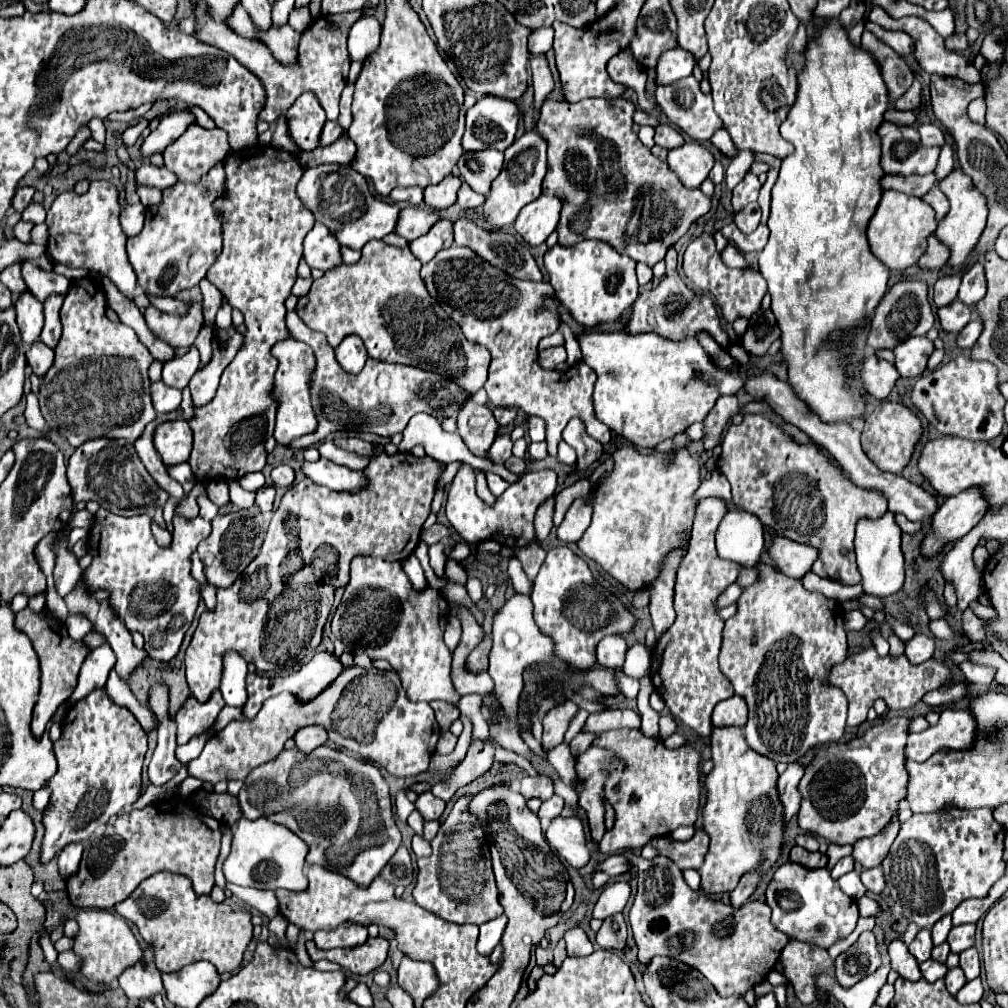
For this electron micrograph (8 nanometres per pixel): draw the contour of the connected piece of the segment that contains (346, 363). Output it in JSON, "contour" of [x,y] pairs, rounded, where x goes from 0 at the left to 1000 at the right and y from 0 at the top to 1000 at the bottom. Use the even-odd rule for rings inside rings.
{"contour":[[[350,331],[342,333],[338,337],[338,341],[332,345],[332,355],[342,369],[346,369],[346,371],[358,369],[358,365],[362,363],[362,357],[364,357],[360,337],[356,333],[350,333]]]}

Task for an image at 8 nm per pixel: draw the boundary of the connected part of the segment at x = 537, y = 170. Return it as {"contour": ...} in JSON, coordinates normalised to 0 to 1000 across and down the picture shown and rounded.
{"contour":[[[525,129],[513,137],[501,153],[501,163],[497,173],[487,181],[485,194],[479,202],[479,216],[491,228],[505,228],[519,204],[537,194],[537,181],[543,169],[543,151],[541,141],[533,135],[533,129]]]}

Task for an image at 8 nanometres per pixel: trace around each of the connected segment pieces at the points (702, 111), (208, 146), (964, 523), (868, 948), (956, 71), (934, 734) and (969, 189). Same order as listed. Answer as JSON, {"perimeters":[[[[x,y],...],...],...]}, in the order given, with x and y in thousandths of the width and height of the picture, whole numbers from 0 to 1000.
{"perimeters":[[[[688,75],[678,77],[678,79],[672,79],[672,81],[666,81],[666,83],[652,83],[650,99],[658,107],[660,115],[666,119],[666,123],[674,125],[676,131],[680,131],[688,139],[699,141],[699,139],[705,137],[705,133],[711,127],[717,125],[715,119],[713,119],[713,115],[707,111],[705,93],[697,93],[695,87],[693,87],[693,81]]],[[[189,123],[186,125],[184,133],[180,133],[172,143],[168,143],[162,151],[162,157],[164,157],[164,167],[168,167],[178,181],[182,183],[197,183],[207,167],[211,167],[213,163],[217,163],[223,153],[227,149],[227,141],[225,141],[225,133],[219,129],[219,127],[199,127],[197,123]]],[[[959,484],[947,492],[941,492],[926,512],[926,524],[916,536],[916,552],[928,552],[938,538],[945,538],[957,532],[981,506],[981,498],[973,484]]],[[[856,925],[852,933],[836,946],[830,948],[830,974],[834,978],[846,978],[850,972],[866,966],[874,958],[874,948],[866,925]]],[[[866,6],[864,12],[862,12],[862,20],[868,22],[868,24],[872,24],[872,26],[878,28],[878,30],[896,30],[896,32],[904,34],[906,40],[908,40],[908,58],[910,58],[910,62],[914,63],[914,67],[920,69],[922,73],[949,75],[949,77],[953,77],[953,79],[959,81],[959,83],[969,83],[969,81],[973,79],[973,73],[971,73],[971,69],[967,69],[967,67],[963,65],[963,60],[959,60],[955,54],[939,52],[938,46],[936,46],[936,38],[934,38],[934,36],[926,30],[926,26],[920,24],[916,18],[899,16],[892,18],[892,20],[888,20],[888,18],[884,18],[874,6]]],[[[938,704],[934,706],[930,720],[922,720],[914,728],[902,728],[898,750],[908,756],[918,756],[934,742],[963,744],[967,728],[969,728],[969,716],[961,706]]],[[[945,169],[939,177],[936,177],[932,181],[934,190],[939,194],[943,206],[941,210],[930,220],[930,228],[926,230],[930,234],[930,238],[934,242],[938,242],[941,246],[941,258],[939,264],[953,264],[959,258],[961,246],[965,246],[965,242],[971,238],[975,226],[977,226],[977,218],[979,218],[979,206],[977,206],[977,194],[973,194],[967,187],[965,181],[961,179],[959,173],[955,173],[953,169]]]]}

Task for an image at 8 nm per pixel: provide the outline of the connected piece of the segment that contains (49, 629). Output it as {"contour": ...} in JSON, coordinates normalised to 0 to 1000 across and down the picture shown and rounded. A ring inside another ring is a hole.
{"contour":[[[29,603],[21,605],[19,609],[15,609],[15,623],[29,631],[29,635],[31,635],[35,647],[37,647],[37,653],[39,653],[39,665],[41,665],[41,675],[39,677],[41,677],[41,681],[39,681],[37,696],[35,696],[35,702],[33,702],[33,714],[31,714],[31,728],[33,728],[33,732],[39,734],[43,730],[45,720],[51,714],[51,710],[72,688],[74,679],[76,679],[78,663],[80,663],[84,651],[88,649],[88,645],[80,637],[72,637],[66,631],[64,621],[49,621],[45,617],[43,607],[35,609]]]}

